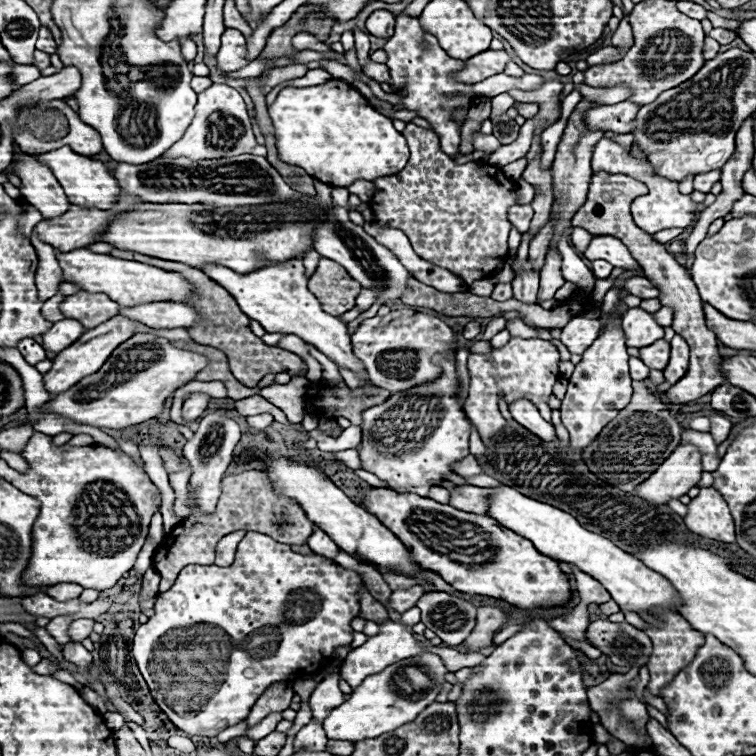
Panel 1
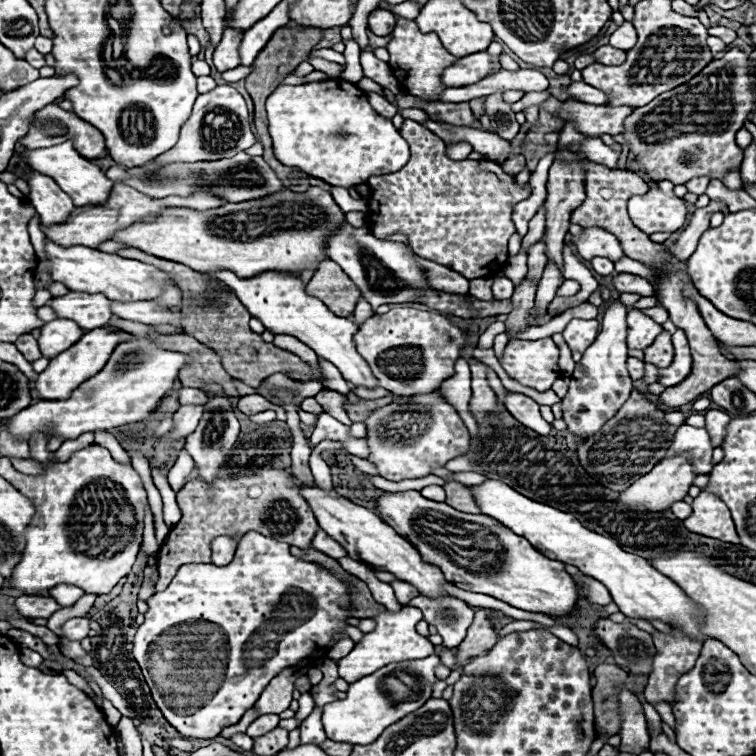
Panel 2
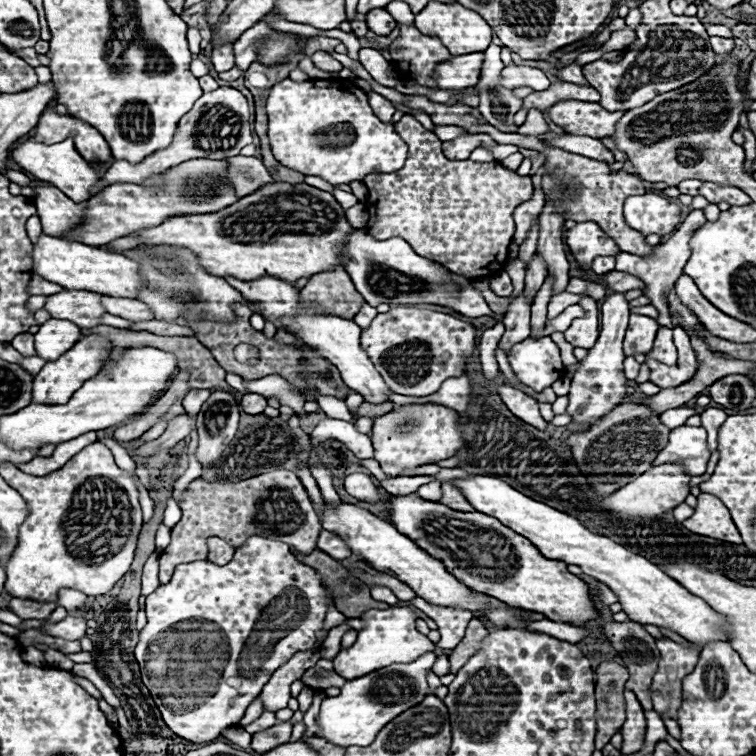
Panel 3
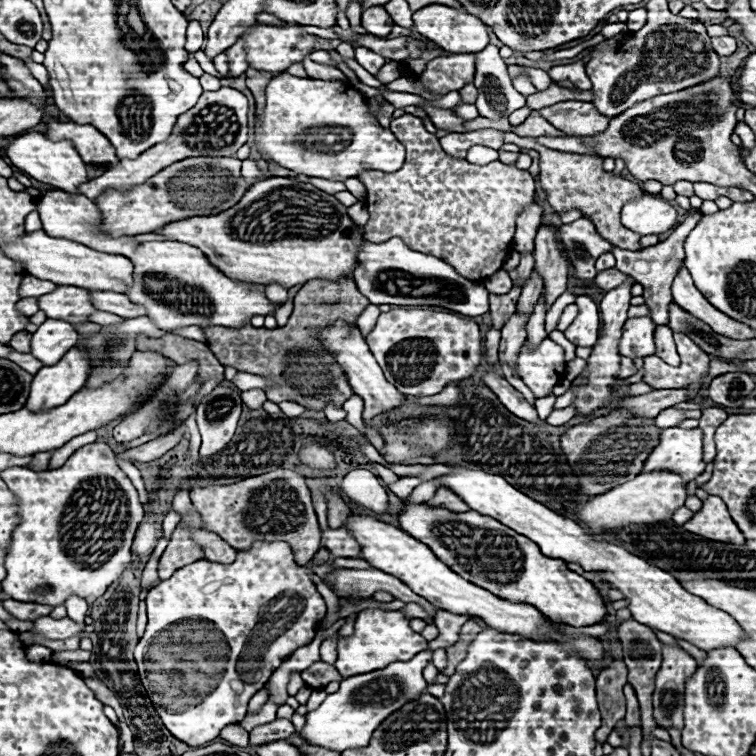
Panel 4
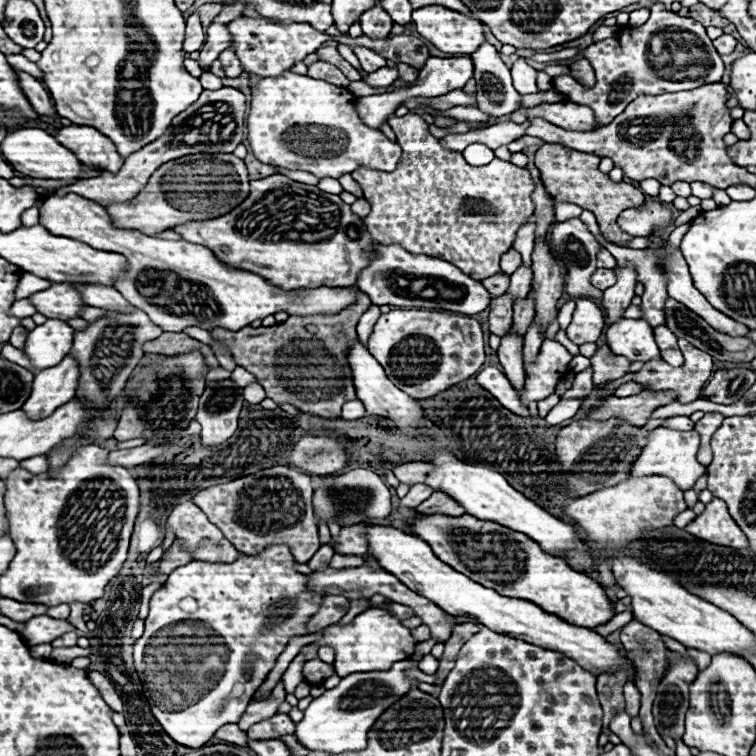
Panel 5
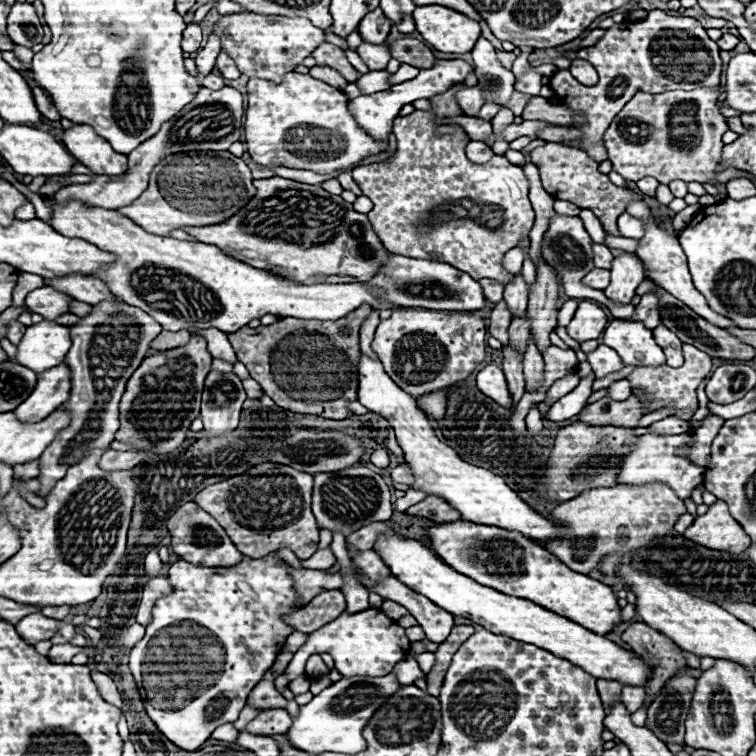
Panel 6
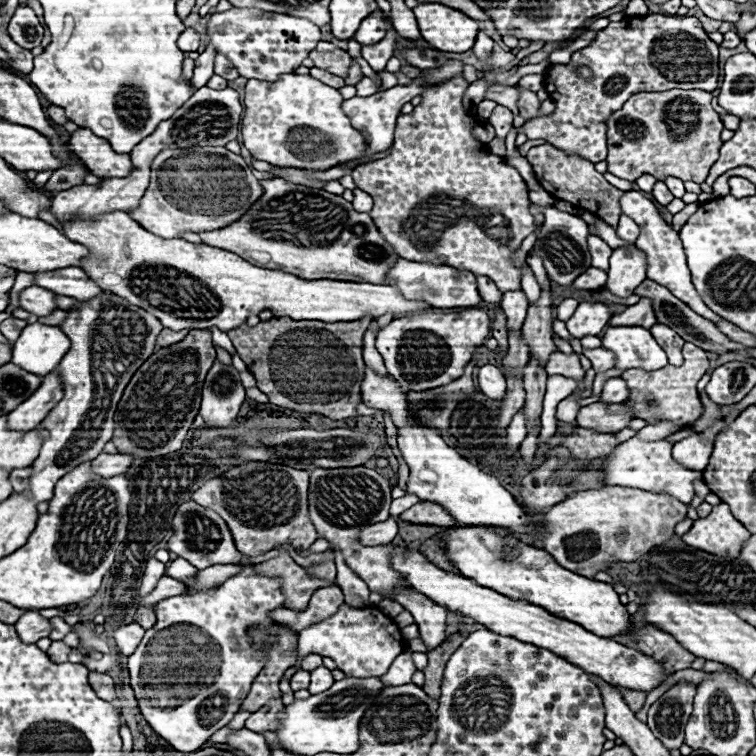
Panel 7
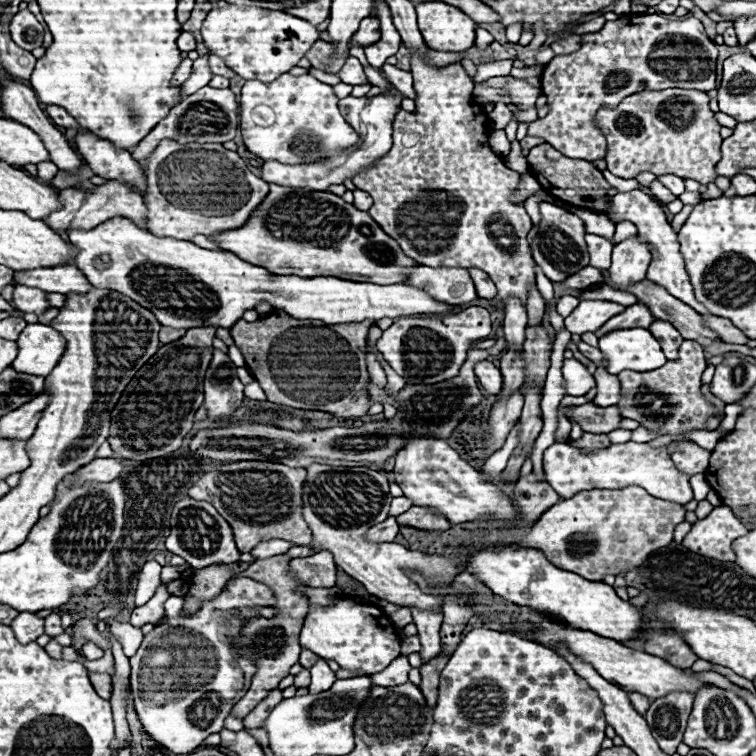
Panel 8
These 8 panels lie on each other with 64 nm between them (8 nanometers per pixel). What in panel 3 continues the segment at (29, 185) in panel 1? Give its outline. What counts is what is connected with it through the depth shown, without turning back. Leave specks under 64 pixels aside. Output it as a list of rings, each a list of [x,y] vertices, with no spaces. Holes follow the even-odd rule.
[[[38,180],[32,198],[38,208],[42,228],[50,236],[66,234],[82,220],[82,212],[86,204],[72,202],[66,194],[62,194],[56,186],[50,186],[48,182]]]

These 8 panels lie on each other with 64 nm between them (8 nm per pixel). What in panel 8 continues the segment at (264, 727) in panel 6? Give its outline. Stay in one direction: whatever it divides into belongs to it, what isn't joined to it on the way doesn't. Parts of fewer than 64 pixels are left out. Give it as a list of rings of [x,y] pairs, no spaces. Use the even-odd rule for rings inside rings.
[[[272,690],[246,718],[244,718],[244,728],[262,728],[264,720],[270,716],[270,710],[282,702],[282,690]]]

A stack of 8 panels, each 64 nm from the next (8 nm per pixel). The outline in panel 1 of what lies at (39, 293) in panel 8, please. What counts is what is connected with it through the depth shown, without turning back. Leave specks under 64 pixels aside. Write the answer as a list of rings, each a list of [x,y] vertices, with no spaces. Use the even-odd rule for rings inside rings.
[[[82,290],[78,294],[66,296],[66,300],[60,302],[60,310],[66,318],[74,318],[82,322],[84,328],[90,328],[118,314],[120,304],[110,300],[106,294],[92,294],[92,292]]]

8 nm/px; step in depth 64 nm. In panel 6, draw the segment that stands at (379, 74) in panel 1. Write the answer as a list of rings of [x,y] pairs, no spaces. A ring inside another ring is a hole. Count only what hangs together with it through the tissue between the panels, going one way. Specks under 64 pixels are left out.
[[[362,42],[356,52],[360,54],[360,58],[364,60],[364,64],[370,68],[370,70],[384,70],[388,60],[390,60],[390,52],[384,44],[366,44]]]

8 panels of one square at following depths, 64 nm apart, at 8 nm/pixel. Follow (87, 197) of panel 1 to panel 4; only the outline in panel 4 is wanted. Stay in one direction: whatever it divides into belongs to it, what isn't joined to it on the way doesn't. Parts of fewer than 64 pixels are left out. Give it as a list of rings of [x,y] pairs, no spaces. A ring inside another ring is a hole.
[[[24,132],[20,136],[14,136],[10,140],[10,144],[6,146],[6,156],[12,160],[12,164],[22,170],[22,174],[50,184],[58,190],[64,190],[68,194],[78,194],[78,186],[82,182],[88,182],[88,172],[86,172],[86,164],[82,162],[80,154],[74,150],[72,142],[50,142],[46,140],[40,132]]]

